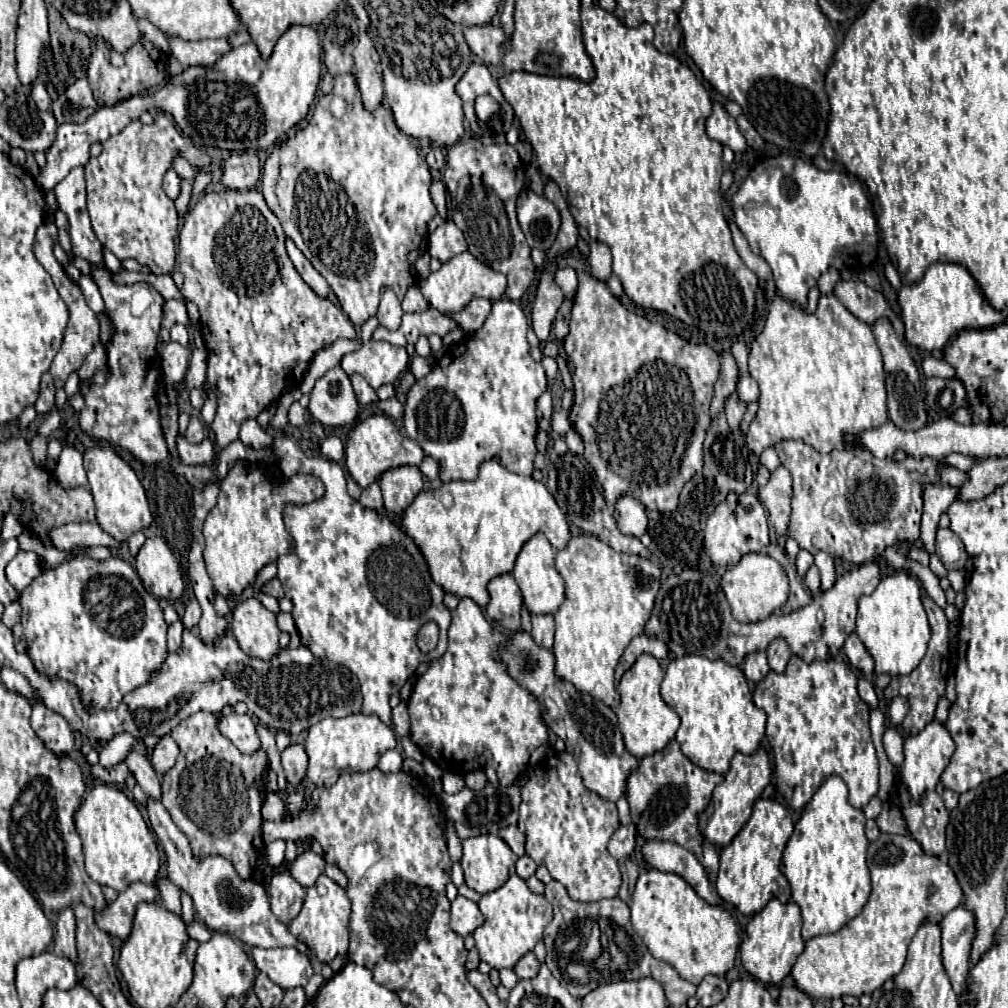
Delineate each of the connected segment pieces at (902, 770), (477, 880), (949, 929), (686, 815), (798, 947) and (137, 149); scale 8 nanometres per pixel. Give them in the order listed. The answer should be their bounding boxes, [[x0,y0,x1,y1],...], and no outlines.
[[899,721,955,803],[463,835,513,895],[941,907,975,995],[627,741,723,881],[741,901,805,985],[85,113,211,275]]

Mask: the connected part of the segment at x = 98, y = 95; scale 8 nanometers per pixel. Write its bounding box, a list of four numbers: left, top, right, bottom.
[87,37,167,107]

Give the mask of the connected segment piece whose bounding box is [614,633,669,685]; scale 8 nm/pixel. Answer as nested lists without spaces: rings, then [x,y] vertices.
[[[639,635],[635,637],[621,656],[621,661],[617,665],[614,673],[615,684],[617,685],[625,671],[627,671],[635,661],[642,655],[653,655],[655,659],[663,661],[669,655],[669,649],[665,647],[665,643],[661,643],[661,639],[651,637],[651,635]]]

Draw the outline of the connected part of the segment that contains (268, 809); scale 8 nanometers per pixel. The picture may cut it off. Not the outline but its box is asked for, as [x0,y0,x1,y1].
[263,793,289,821]

